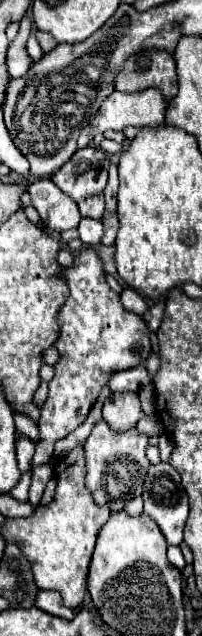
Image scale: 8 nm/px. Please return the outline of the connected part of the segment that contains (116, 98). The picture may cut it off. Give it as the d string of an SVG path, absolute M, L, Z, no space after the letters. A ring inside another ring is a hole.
M148 88L144 92L136 92L136 94L126 94L126 92L114 92L110 98L106 98L106 102L102 102L98 114L92 118L92 122L82 128L82 134L78 138L78 148L86 148L90 144L90 140L98 134L98 132L106 132L106 130L118 130L118 120L120 120L120 130L126 126L162 126L164 124L164 114L166 114L168 102L162 96L160 90L156 88Z

